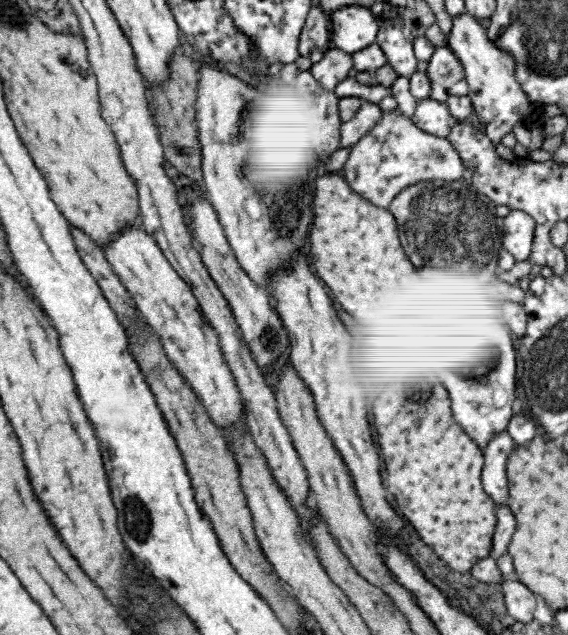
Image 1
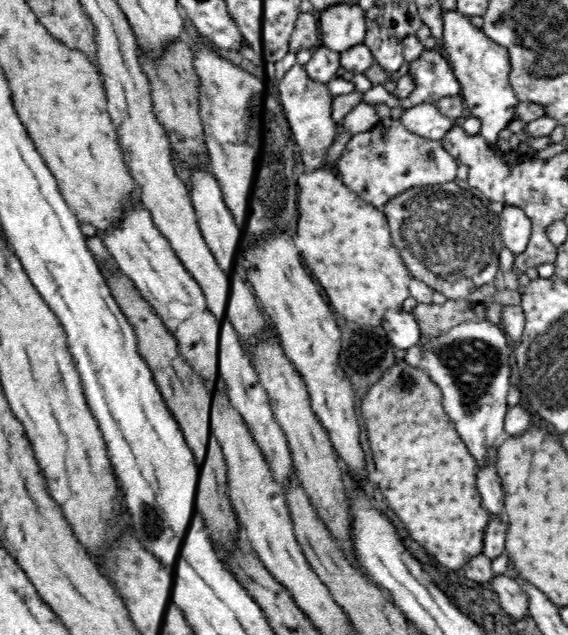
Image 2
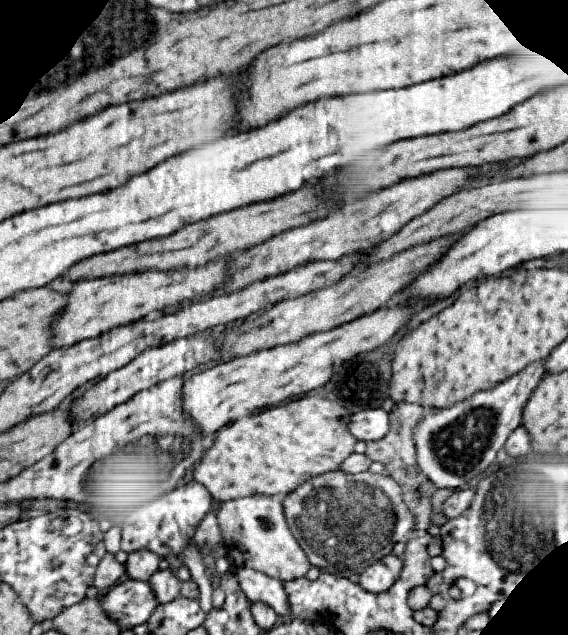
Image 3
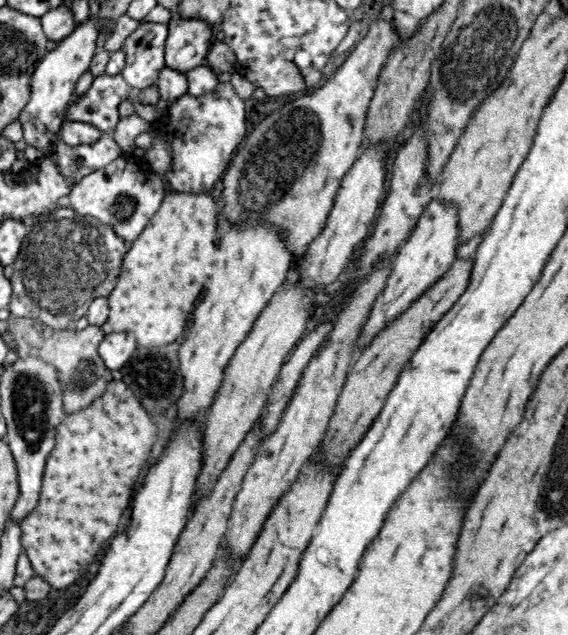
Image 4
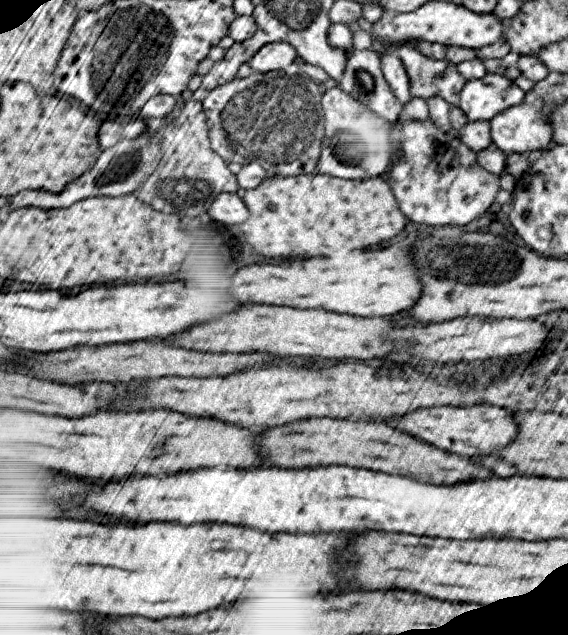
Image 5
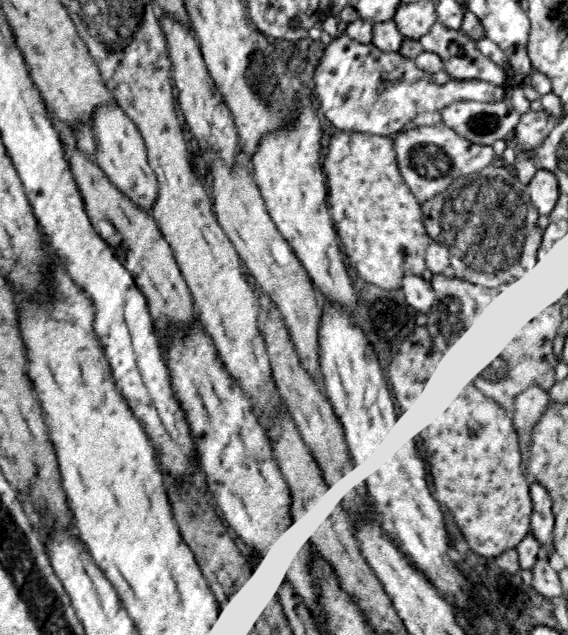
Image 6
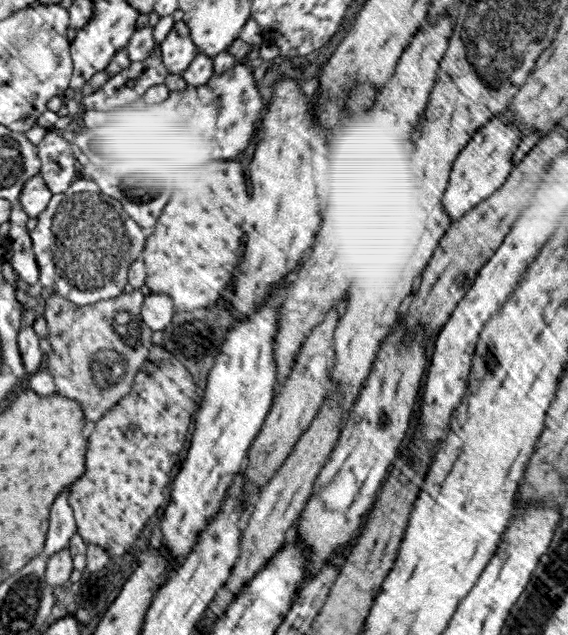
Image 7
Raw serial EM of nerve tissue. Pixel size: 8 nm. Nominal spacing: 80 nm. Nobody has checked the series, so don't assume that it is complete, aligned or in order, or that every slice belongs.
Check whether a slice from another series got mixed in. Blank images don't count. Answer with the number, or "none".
none

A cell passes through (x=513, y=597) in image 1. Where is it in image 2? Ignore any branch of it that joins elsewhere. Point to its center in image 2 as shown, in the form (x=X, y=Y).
(x=511, y=599)

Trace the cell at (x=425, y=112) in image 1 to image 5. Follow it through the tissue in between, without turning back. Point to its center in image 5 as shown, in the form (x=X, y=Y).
(x=363, y=81)

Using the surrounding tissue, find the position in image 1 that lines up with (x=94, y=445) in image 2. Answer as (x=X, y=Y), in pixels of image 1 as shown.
(x=87, y=444)

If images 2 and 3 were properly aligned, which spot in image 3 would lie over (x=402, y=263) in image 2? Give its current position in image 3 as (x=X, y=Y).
(x=325, y=471)

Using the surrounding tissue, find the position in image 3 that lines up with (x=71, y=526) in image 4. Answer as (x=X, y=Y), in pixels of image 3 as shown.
(x=518, y=317)

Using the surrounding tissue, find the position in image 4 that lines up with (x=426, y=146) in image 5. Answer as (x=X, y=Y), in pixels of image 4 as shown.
(x=156, y=137)

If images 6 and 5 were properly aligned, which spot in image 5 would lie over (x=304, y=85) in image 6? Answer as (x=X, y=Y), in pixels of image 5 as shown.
(x=464, y=230)

